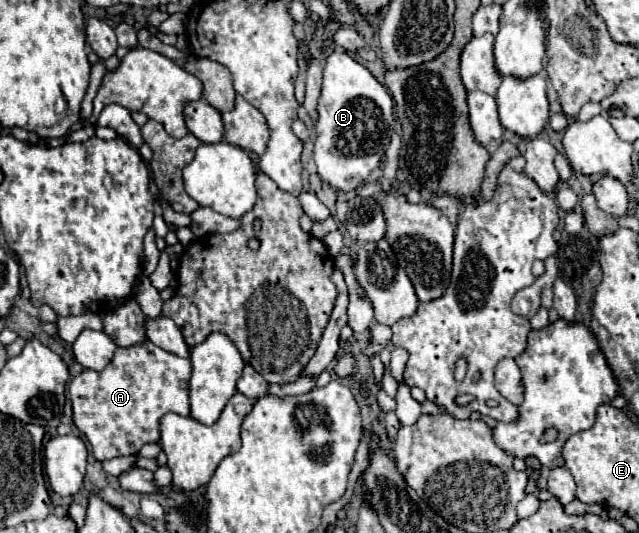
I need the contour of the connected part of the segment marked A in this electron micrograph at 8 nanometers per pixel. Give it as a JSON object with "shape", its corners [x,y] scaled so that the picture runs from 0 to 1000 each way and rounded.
{"shape":[[[236,640],[208,651],[183,651],[161,696],[133,692],[114,707],[108,741],[114,752],[114,790],[142,831],[152,865],[218,850],[221,835],[246,831],[246,790],[258,775],[296,779],[299,677],[255,659]]]}

